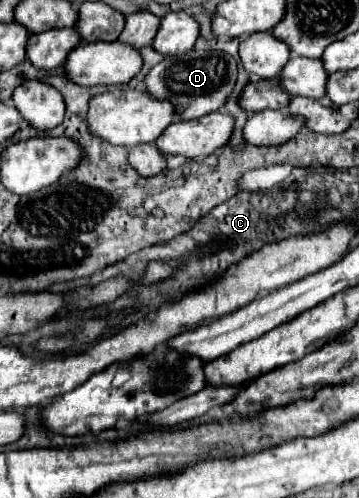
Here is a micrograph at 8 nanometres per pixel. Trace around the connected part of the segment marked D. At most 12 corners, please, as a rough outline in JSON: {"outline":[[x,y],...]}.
{"outline":[[225,51],[167,55],[145,91],[175,121],[219,111],[237,81]]}

